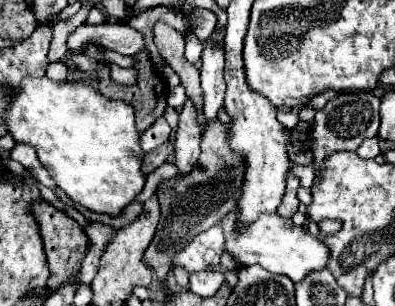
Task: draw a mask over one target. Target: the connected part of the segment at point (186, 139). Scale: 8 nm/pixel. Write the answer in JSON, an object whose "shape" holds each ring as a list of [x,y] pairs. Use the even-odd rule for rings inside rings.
{"shape":[[[188,99],[184,103],[184,109],[180,113],[180,125],[176,131],[176,167],[178,173],[188,173],[194,169],[198,155],[200,155],[200,139],[202,139],[202,127],[198,123],[198,109]]]}

